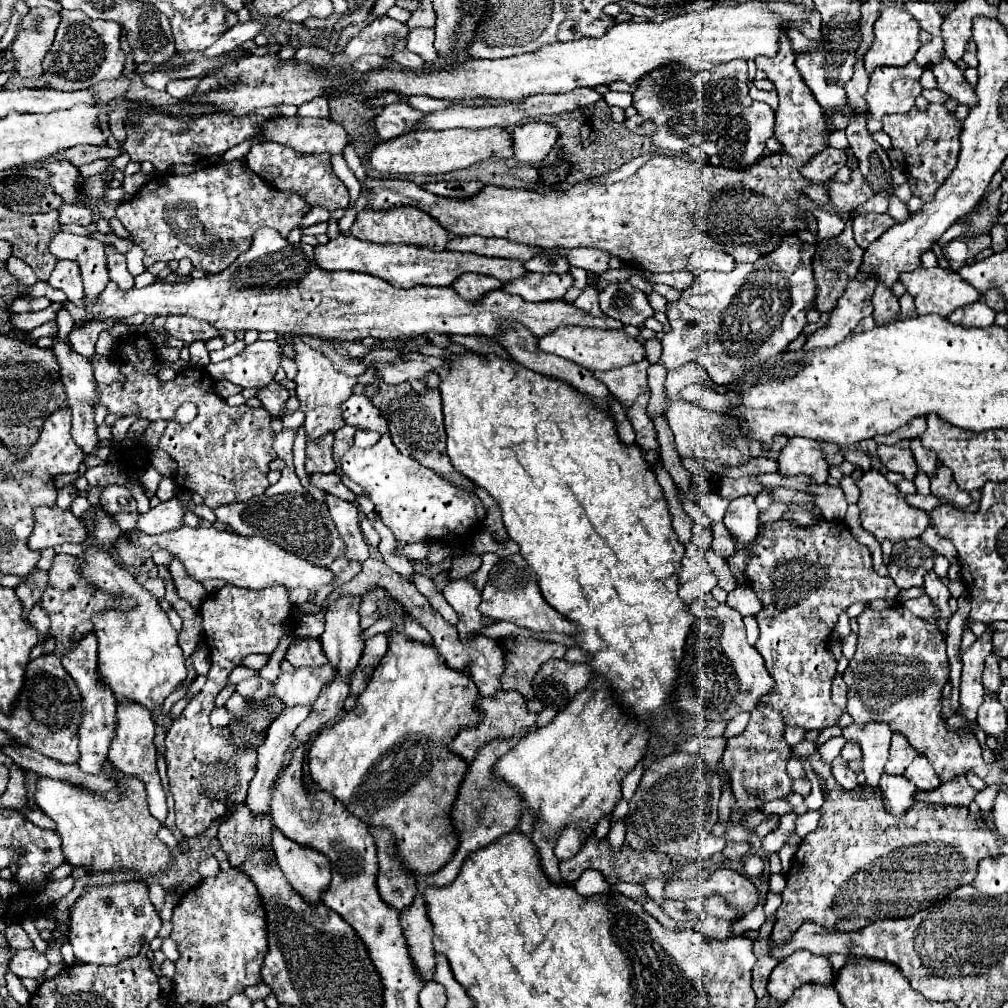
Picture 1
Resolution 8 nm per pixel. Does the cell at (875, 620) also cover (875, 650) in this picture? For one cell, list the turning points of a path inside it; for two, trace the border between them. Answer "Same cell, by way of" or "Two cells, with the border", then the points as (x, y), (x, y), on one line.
Same cell, by way of (876, 635)

